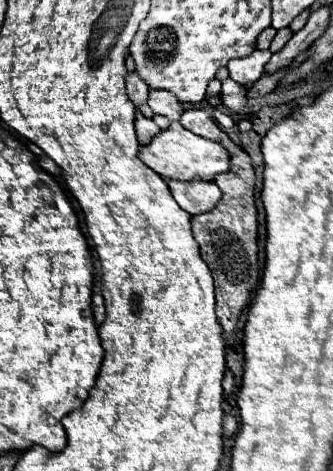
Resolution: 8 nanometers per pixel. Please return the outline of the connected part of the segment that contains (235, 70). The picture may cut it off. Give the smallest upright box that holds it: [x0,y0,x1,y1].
[227,50,271,86]

